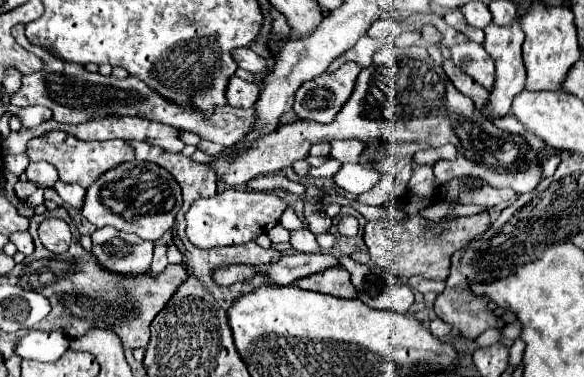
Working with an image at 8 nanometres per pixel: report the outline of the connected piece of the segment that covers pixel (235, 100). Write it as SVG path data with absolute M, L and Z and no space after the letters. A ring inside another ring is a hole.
M231 77L227 85L227 105L231 107L253 107L255 99L259 97L259 85L251 81L243 81L239 77Z

